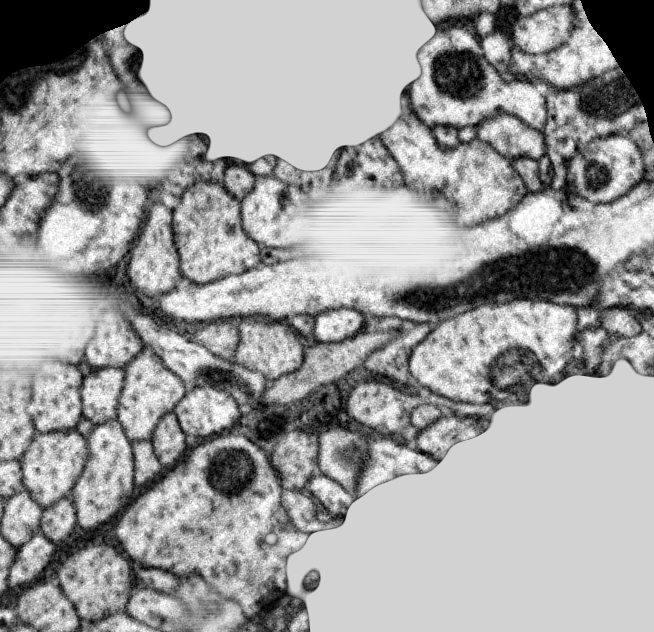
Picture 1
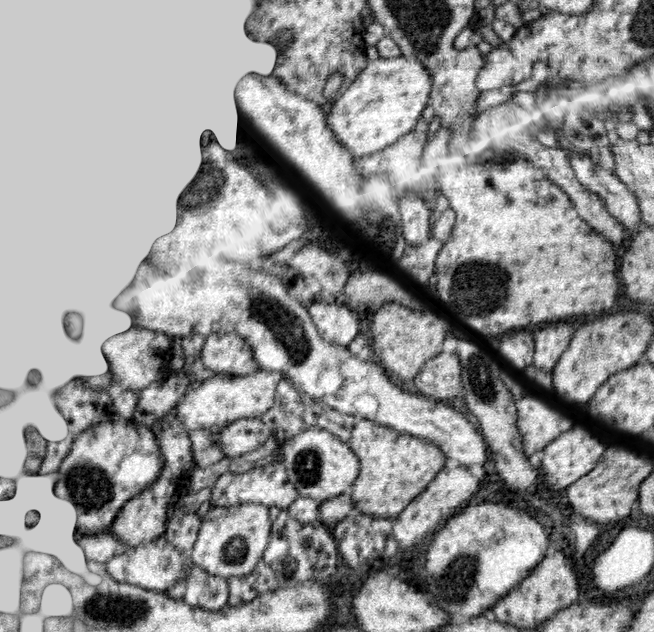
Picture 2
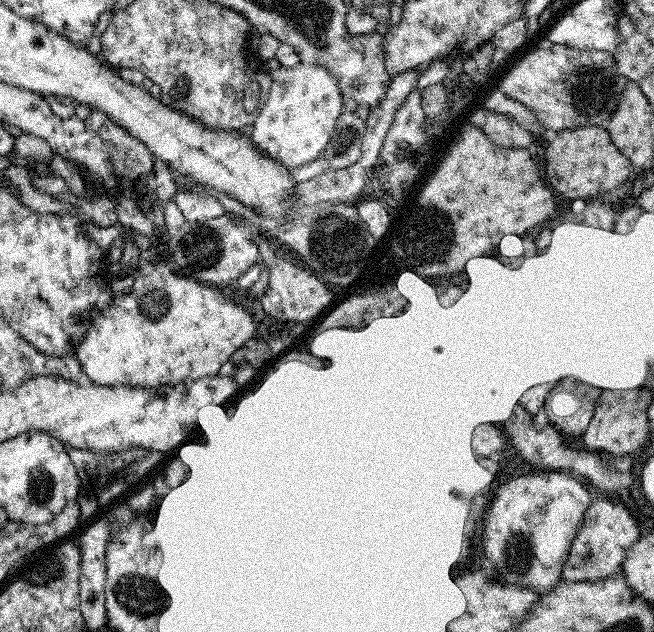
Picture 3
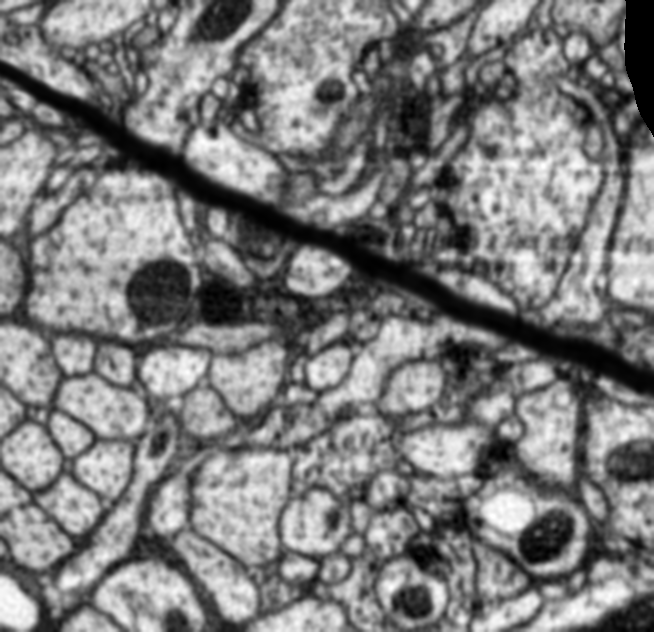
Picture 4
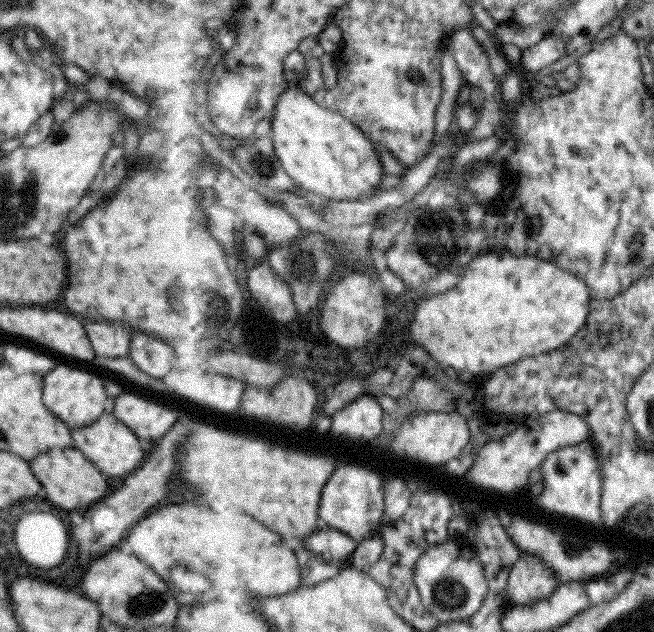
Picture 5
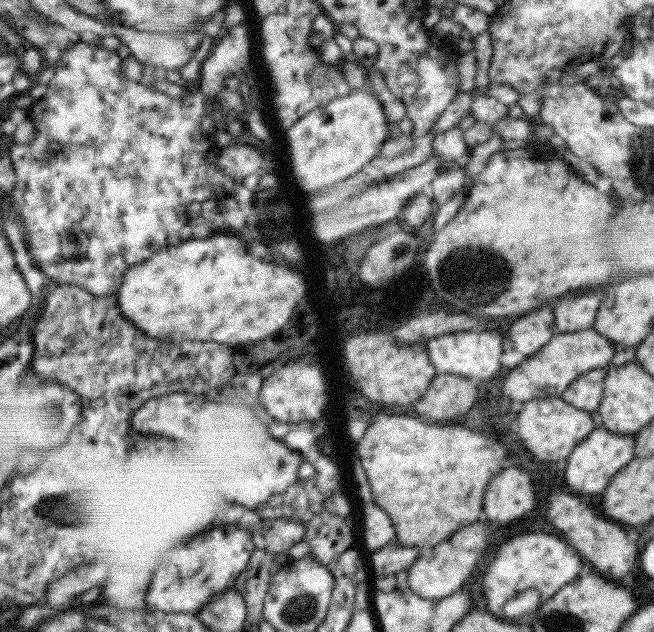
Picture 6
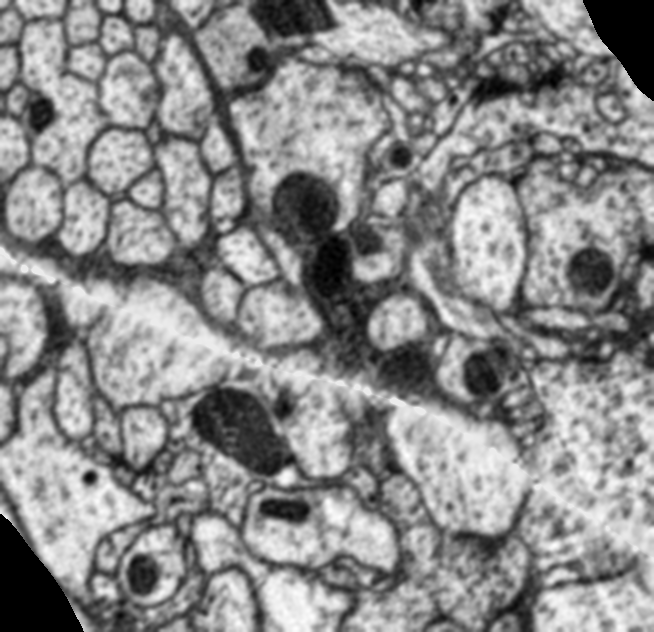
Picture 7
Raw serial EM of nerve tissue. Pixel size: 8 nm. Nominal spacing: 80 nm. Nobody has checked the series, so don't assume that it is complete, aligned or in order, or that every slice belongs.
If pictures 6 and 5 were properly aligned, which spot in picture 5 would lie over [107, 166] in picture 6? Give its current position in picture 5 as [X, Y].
[601, 169]

